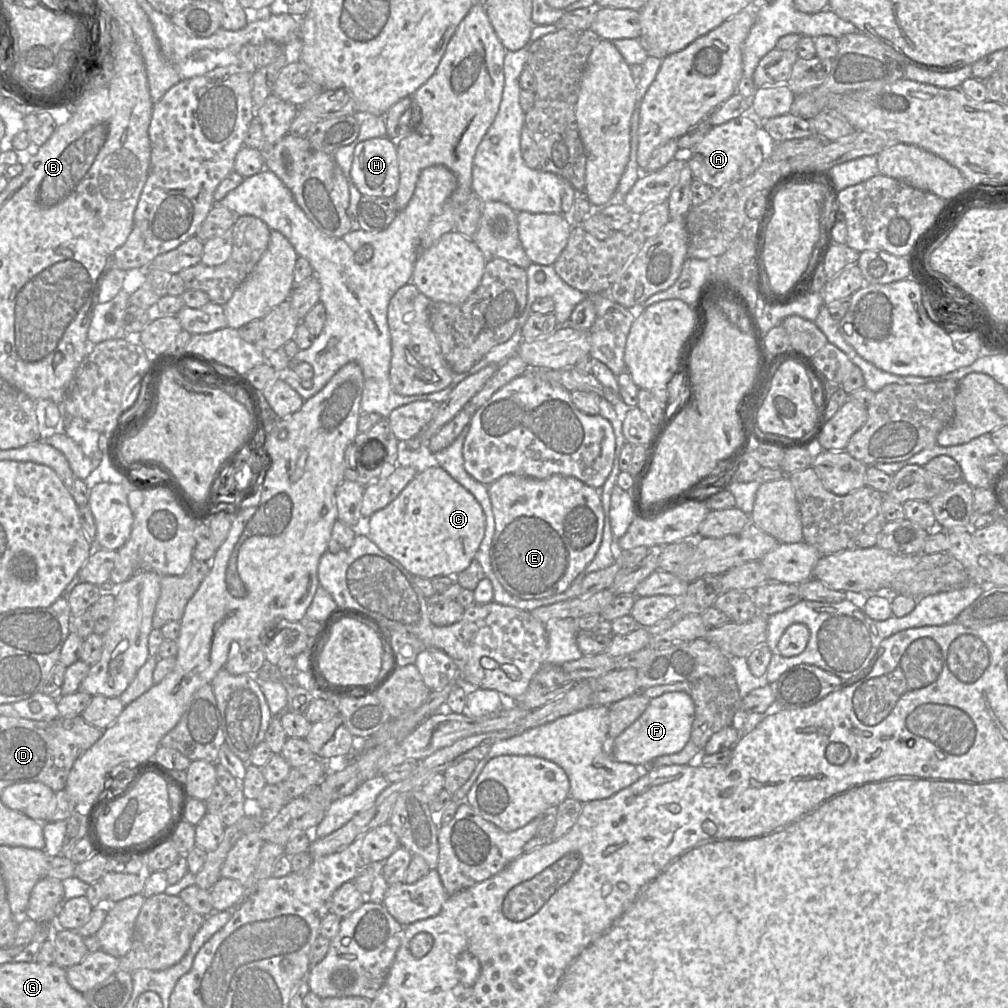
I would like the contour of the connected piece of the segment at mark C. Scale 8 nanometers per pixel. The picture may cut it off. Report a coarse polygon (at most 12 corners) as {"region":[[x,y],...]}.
{"region":[[440,466],[365,521],[413,576],[475,558],[482,507]]}

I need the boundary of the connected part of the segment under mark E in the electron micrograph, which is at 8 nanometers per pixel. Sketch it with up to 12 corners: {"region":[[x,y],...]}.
{"region":[[488,486],[491,566],[519,599],[564,592],[602,539],[601,489]]}

